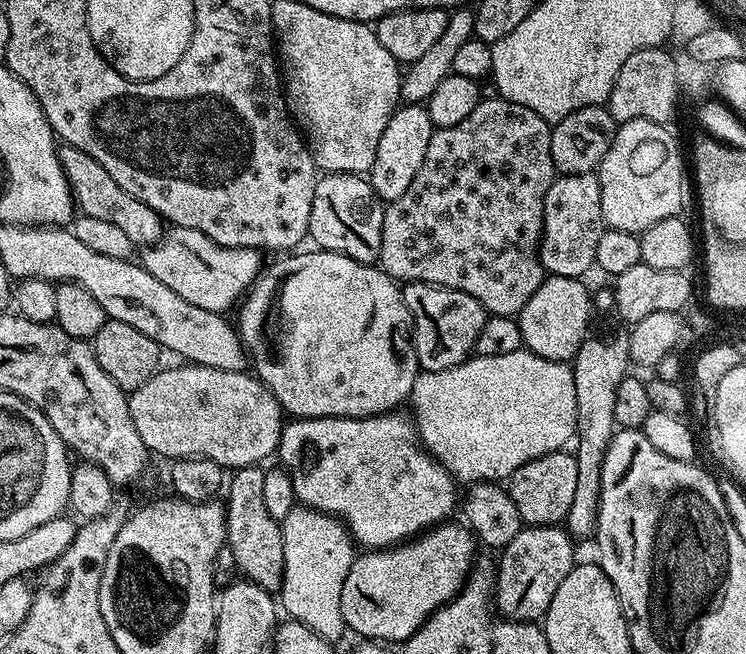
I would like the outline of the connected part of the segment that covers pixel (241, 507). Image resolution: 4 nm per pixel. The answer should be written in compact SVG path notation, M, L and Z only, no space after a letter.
M257 465L235 469L226 484L226 546L234 554L236 572L243 579L256 583L271 594L279 593L284 577L281 521L266 510L262 493L266 490L265 469Z

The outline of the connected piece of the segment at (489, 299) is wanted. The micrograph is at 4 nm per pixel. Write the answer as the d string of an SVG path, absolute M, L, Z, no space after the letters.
M503 98L496 100L481 99L474 110L470 110L467 118L462 118L458 126L436 128L430 138L430 146L426 146L426 158L422 158L422 166L418 166L418 174L414 174L414 182L410 182L406 194L402 198L391 201L384 209L382 222L382 246L380 247L379 267L385 274L397 282L417 280L423 284L437 284L450 290L462 290L462 294L470 294L484 311L494 316L519 317L521 310L534 298L534 290L546 279L546 273L540 261L540 236L544 233L544 203L552 181L556 179L556 163L552 157L552 128L549 121L544 120L534 110L526 106L518 106L518 102L510 102Z

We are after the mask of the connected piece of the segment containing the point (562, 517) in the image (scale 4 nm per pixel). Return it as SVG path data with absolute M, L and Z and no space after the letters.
M571 451L551 452L518 466L518 470L508 477L506 487L525 525L534 528L563 525L567 521L570 505L574 502L574 493L578 490L578 462Z

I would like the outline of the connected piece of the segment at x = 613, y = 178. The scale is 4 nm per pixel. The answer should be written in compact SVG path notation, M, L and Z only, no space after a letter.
M631 120L617 127L616 135L598 169L602 190L602 218L607 227L639 234L654 226L654 222L662 222L662 218L680 216L688 200L690 204L690 172L686 167L686 156L680 153L675 138L668 130L665 125L649 120Z

